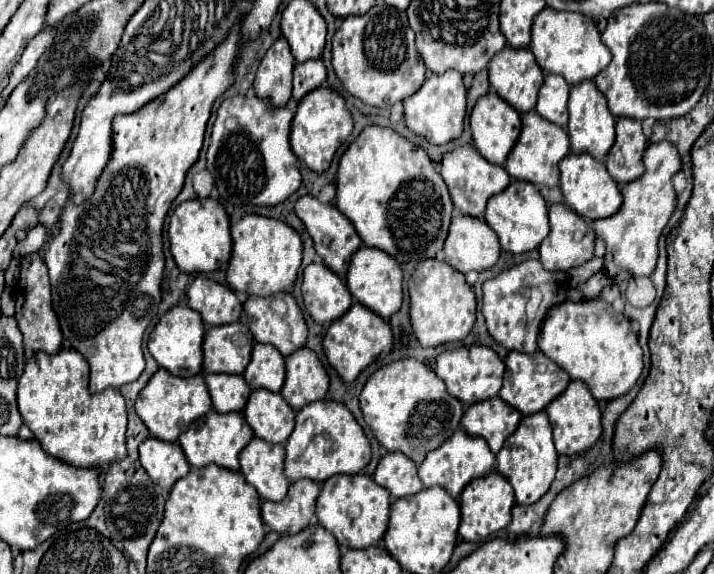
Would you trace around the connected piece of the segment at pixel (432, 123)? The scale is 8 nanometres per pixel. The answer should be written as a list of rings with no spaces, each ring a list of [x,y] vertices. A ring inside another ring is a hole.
[[[449,70],[445,74],[431,74],[417,94],[403,100],[405,106],[405,124],[411,132],[425,138],[429,144],[447,144],[461,136],[465,108],[467,108],[467,90],[463,86],[461,74]]]

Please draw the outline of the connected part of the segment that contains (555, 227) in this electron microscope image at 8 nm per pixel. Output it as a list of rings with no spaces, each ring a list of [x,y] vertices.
[[[553,204],[549,208],[549,226],[551,232],[539,246],[539,262],[545,266],[545,270],[569,270],[593,258],[595,234],[591,230],[591,224],[585,218],[581,218],[577,212],[573,212],[569,206]]]

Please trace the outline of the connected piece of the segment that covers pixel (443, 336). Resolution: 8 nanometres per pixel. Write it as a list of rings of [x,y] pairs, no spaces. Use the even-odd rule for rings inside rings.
[[[427,258],[425,262],[419,262],[415,272],[411,274],[409,282],[409,318],[415,338],[421,342],[421,346],[439,346],[445,342],[463,340],[475,322],[475,294],[471,286],[467,284],[465,276],[457,270],[453,270],[447,262],[437,258]]]

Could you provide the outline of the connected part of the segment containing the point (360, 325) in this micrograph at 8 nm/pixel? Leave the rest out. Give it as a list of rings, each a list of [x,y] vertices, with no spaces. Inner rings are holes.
[[[355,302],[341,318],[337,318],[327,328],[323,338],[325,356],[345,382],[353,382],[363,368],[367,368],[381,352],[387,354],[391,346],[393,346],[393,332],[389,322],[385,322],[381,316],[373,314],[369,308],[361,306],[359,302]]]

